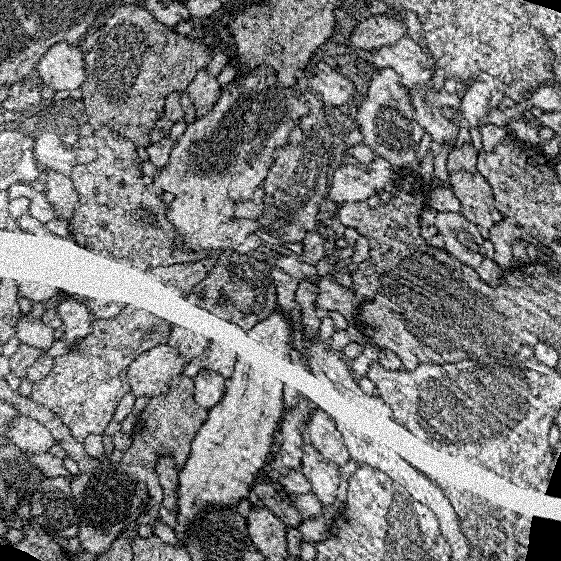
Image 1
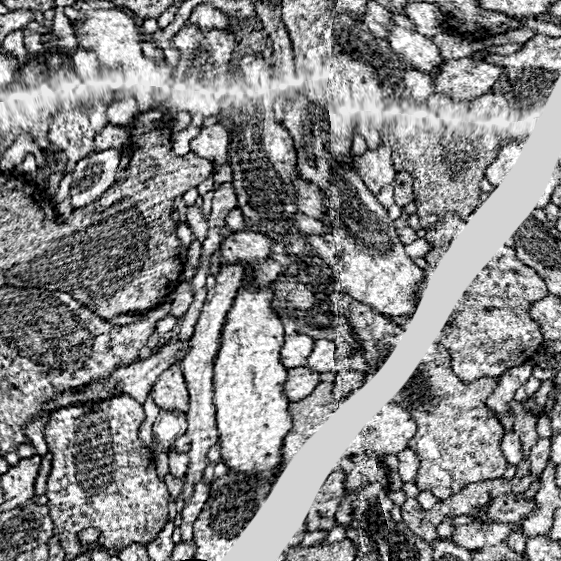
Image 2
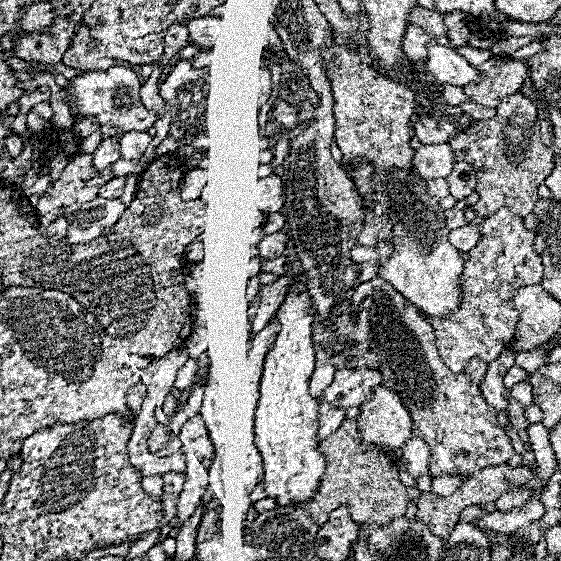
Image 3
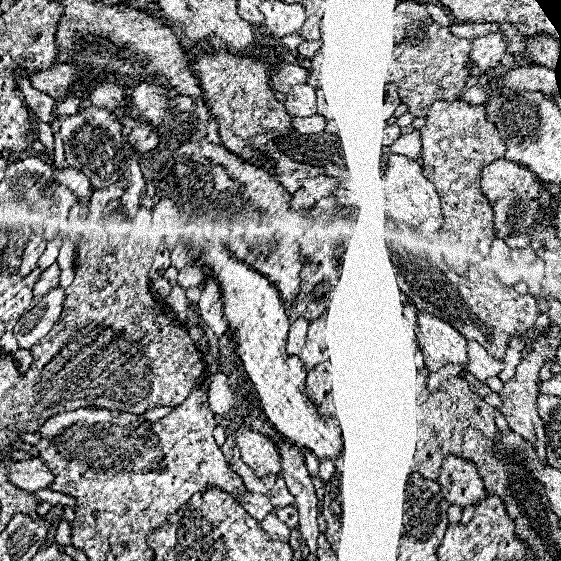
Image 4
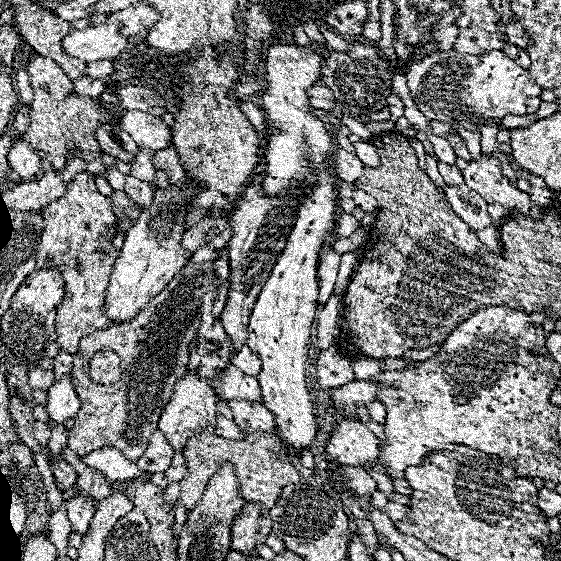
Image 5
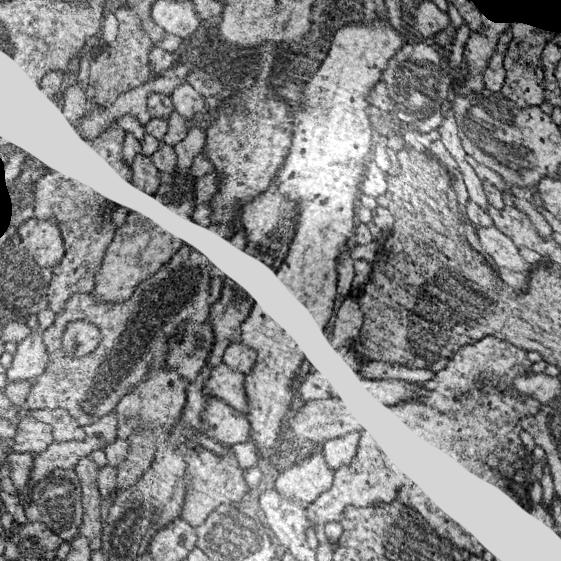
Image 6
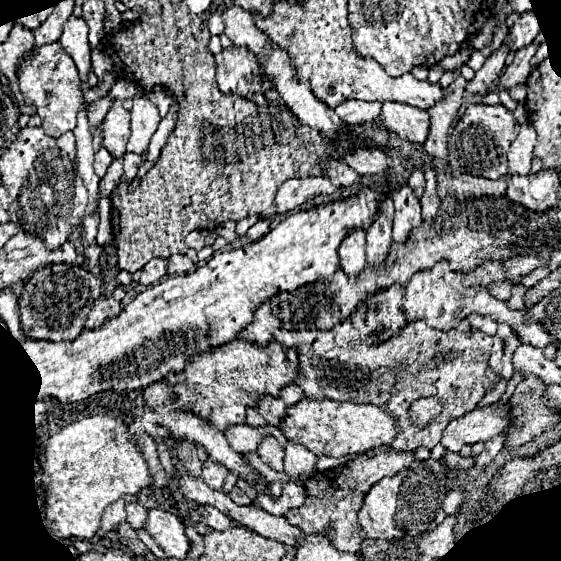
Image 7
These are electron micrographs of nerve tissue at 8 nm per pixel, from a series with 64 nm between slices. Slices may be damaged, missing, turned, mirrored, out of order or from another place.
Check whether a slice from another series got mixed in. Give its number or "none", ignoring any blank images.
none

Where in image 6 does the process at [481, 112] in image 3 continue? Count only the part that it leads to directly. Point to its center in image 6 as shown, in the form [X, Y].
[160, 61]

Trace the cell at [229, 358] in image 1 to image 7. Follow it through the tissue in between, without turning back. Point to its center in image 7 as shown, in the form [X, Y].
[353, 253]

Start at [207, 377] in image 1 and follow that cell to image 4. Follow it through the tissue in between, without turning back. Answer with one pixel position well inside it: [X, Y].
[318, 382]

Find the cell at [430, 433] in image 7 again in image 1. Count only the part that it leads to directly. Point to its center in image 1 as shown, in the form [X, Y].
[107, 354]

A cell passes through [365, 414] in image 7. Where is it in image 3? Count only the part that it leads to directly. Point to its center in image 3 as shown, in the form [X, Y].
[426, 271]

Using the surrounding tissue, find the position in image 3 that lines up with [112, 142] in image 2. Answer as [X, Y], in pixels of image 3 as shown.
[120, 188]

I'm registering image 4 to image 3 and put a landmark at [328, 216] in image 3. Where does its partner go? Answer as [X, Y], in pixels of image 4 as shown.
[235, 197]

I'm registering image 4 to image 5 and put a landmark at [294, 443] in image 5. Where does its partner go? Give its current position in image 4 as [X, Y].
[307, 433]

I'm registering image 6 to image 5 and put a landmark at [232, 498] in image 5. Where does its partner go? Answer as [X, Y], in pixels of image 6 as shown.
[164, 498]

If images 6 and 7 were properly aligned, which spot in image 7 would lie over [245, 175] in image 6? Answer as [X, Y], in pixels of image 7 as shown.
[235, 369]

